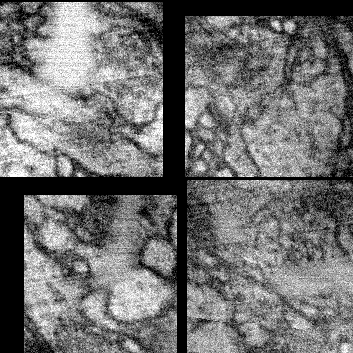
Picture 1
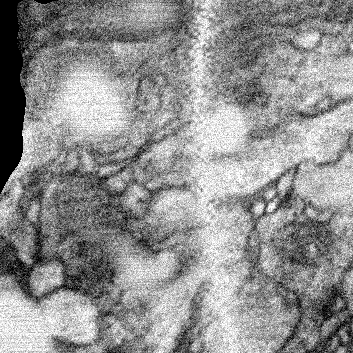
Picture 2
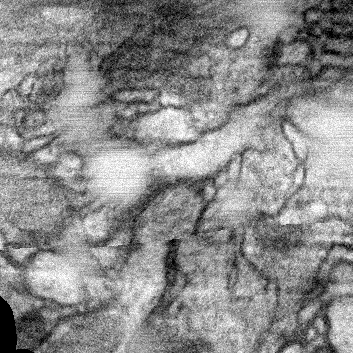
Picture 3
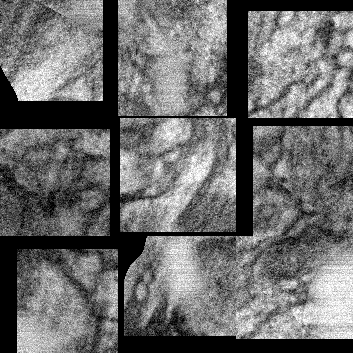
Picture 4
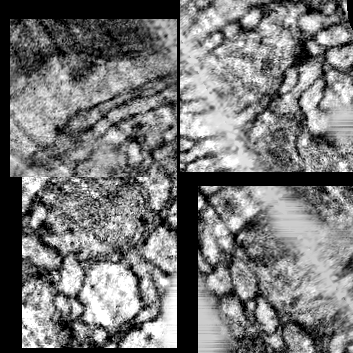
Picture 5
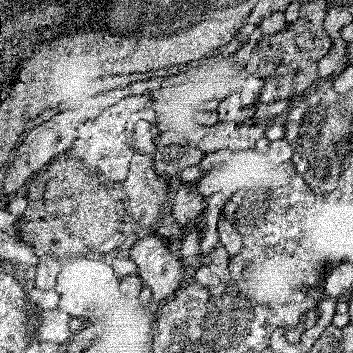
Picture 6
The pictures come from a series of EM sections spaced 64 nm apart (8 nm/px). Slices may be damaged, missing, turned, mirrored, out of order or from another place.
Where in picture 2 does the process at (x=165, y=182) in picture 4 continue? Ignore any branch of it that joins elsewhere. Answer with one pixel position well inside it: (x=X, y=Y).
(x=115, y=333)

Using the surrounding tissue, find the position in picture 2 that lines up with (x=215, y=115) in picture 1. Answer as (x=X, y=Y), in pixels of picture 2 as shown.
(x=327, y=298)

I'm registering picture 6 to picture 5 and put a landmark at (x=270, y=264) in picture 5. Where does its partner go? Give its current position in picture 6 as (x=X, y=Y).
(x=258, y=226)

